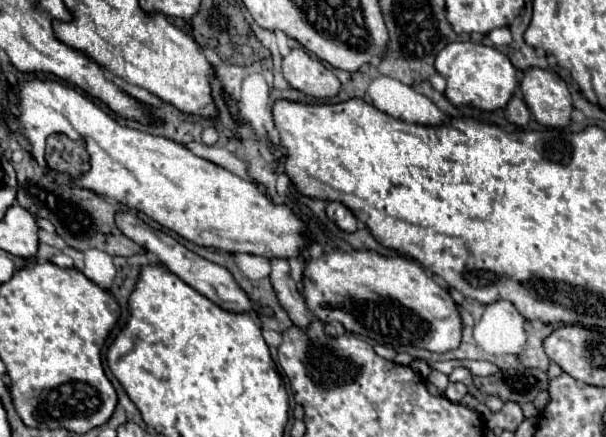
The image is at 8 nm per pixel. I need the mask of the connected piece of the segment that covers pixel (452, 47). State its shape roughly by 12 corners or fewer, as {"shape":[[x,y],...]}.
{"shape":[[449,43],[435,67],[455,107],[503,109],[519,73],[497,49]]}

